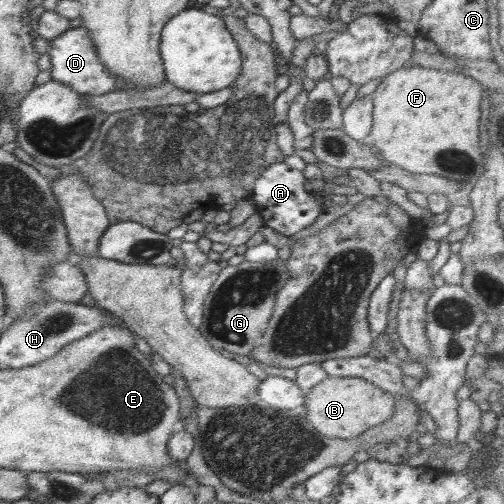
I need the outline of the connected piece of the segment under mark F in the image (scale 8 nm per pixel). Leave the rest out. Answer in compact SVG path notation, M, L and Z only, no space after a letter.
M414 66L400 68L384 77L371 96L373 99L373 126L369 142L381 159L399 166L413 174L434 174L458 183L475 182L480 179L486 167L480 154L480 102L483 87L468 74L456 74L446 70L434 70Z

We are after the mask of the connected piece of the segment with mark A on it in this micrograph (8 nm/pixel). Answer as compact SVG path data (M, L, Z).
M284 162L272 164L264 170L264 173L254 184L251 198L254 201L256 213L260 214L265 226L270 226L270 228L289 238L303 228L314 225L324 209L304 189L304 184L303 172L294 170Z

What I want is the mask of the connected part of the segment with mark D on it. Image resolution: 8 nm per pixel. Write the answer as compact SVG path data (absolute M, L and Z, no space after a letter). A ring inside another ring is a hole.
M74 24L66 32L56 36L51 41L50 62L52 63L50 76L51 80L56 82L64 82L64 86L70 86L72 90L76 90L82 95L101 95L122 90L122 80L114 78L100 62L96 48L92 44L92 38L88 34L88 30L81 25Z

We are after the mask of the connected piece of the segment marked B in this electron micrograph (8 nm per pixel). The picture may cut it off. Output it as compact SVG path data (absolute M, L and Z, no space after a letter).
M328 377L312 386L301 413L330 438L352 439L394 416L394 395L363 378Z

